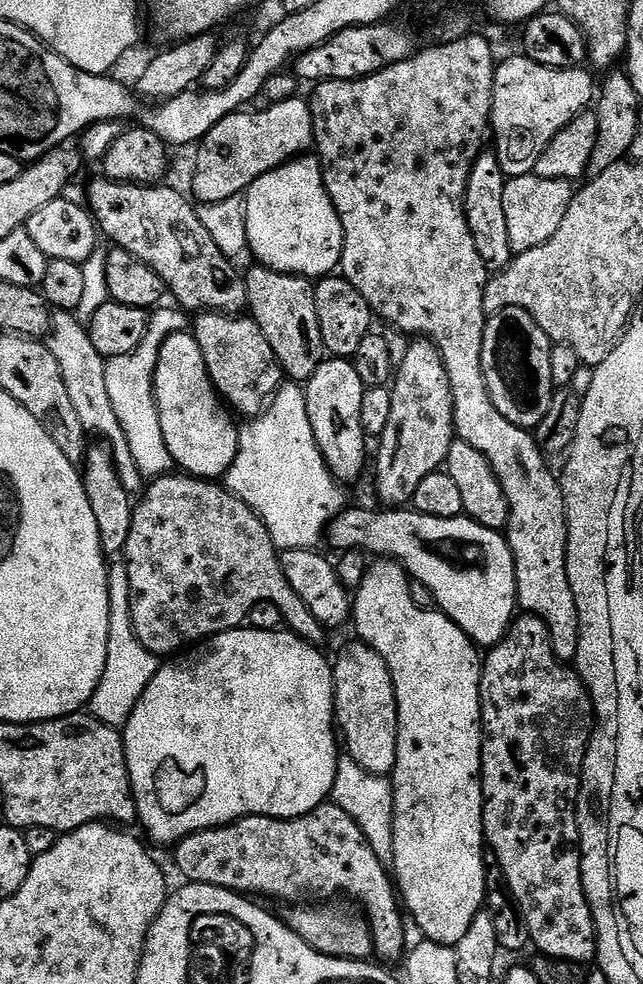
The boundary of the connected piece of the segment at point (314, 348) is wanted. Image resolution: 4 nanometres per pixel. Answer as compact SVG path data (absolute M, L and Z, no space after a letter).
M255 267L243 273L250 318L260 327L266 342L270 342L270 350L274 350L278 358L281 373L289 381L306 382L326 359L322 326L318 326L318 314L314 310L316 290L313 281L306 276Z

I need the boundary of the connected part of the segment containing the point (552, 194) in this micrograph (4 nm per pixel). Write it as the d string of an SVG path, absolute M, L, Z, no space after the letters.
M535 174L511 177L506 186L506 194L502 194L502 203L506 205L506 231L510 234L513 253L534 250L534 246L550 242L558 226L562 226L566 210L570 210L573 195L574 184L570 180L542 178Z

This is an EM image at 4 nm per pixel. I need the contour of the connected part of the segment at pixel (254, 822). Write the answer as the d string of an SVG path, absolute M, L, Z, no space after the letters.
M322 803L310 814L289 820L245 816L235 824L207 828L182 838L174 852L177 870L185 881L193 884L229 888L253 897L273 896L276 900L292 900L299 892L345 892L365 908L374 933L373 953L384 960L396 961L405 955L405 913L393 877L385 861L374 854L364 839L354 818L336 804Z

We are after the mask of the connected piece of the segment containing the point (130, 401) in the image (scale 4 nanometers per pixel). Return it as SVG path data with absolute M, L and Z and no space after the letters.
M157 307L148 317L146 334L142 342L130 354L111 356L106 361L106 387L110 394L110 402L114 405L114 414L118 414L118 422L122 422L122 430L126 430L126 442L130 442L130 454L134 454L134 462L138 462L138 470L146 478L166 476L173 471L174 461L168 453L165 434L162 433L161 416L156 404L154 390L154 374L156 373L158 354L162 350L162 342L170 334L187 329L187 315L177 307Z

